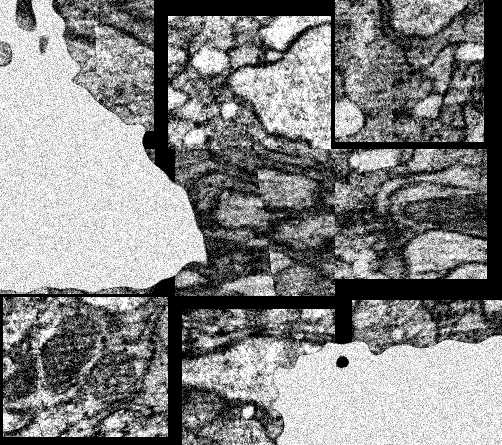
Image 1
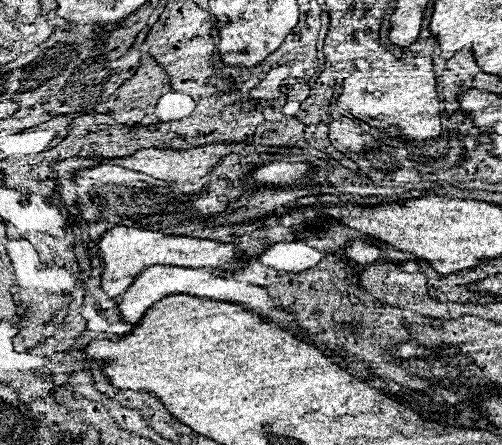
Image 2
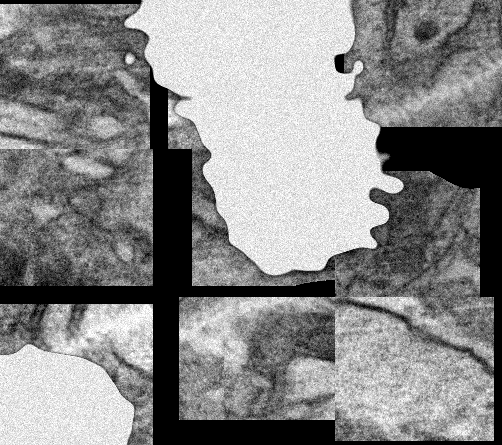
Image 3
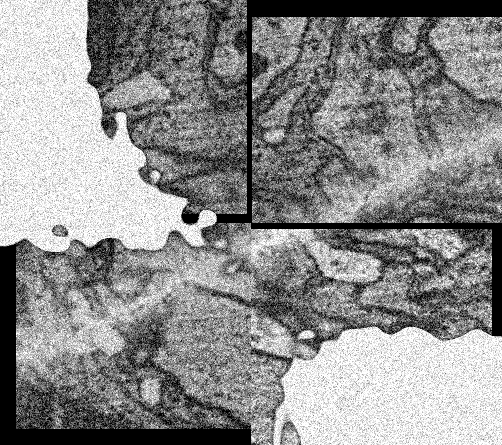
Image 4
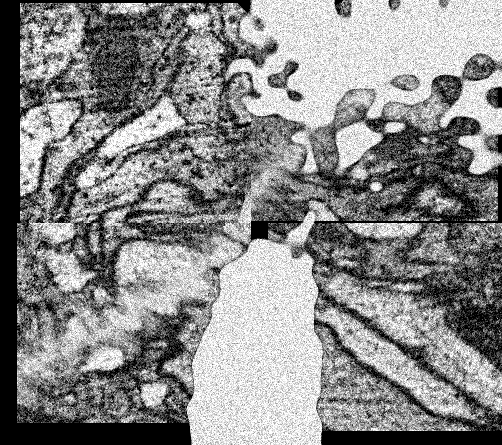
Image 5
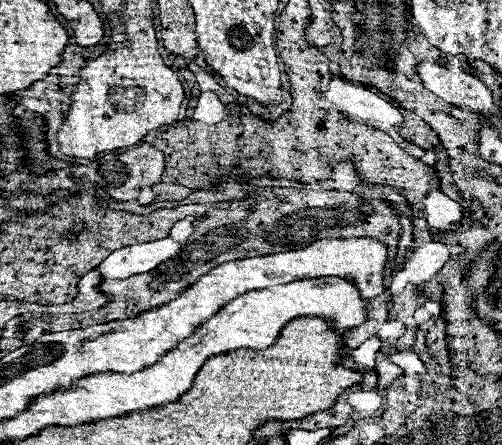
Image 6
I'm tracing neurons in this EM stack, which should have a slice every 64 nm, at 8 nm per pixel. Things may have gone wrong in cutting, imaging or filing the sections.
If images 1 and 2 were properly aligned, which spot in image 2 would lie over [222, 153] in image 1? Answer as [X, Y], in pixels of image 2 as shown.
[229, 131]

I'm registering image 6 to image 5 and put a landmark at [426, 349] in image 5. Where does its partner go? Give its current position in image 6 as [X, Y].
[94, 375]

